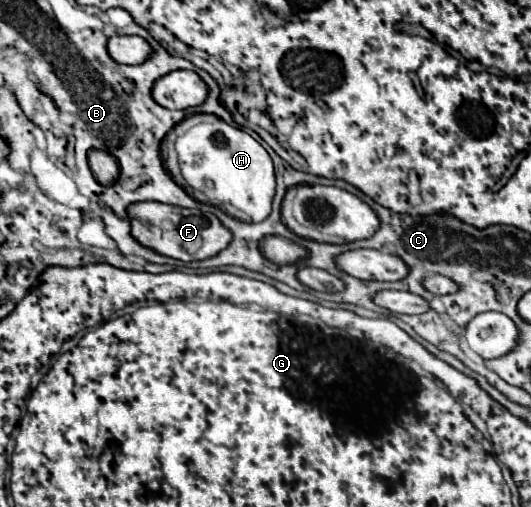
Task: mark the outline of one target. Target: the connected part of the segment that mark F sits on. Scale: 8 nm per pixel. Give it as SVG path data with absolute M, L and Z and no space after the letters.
M144 201L130 205L128 215L132 221L132 235L142 245L184 263L202 261L212 255L218 255L224 247L228 247L228 243L232 243L232 231L224 227L224 223L220 223L214 213L200 213L200 209L182 209L176 205Z

